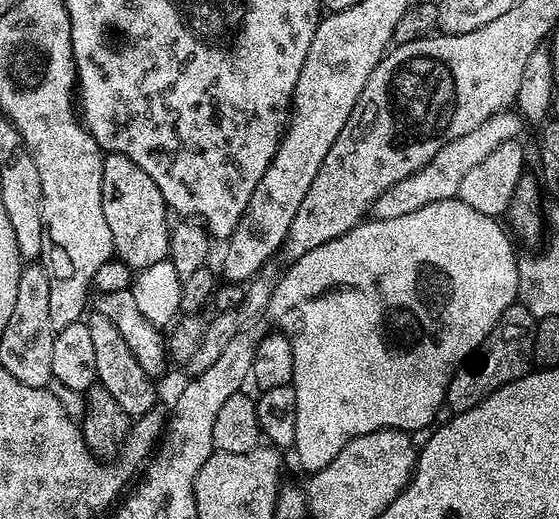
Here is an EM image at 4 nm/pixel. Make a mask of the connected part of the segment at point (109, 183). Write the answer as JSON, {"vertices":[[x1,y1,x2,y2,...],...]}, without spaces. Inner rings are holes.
{"vertices":[[105,154,102,165,102,213,106,213,106,225,110,225,112,250,133,272,154,265,154,261,168,258,170,234,170,208,165,203,158,185,150,176,142,173,134,161,125,155]]}

